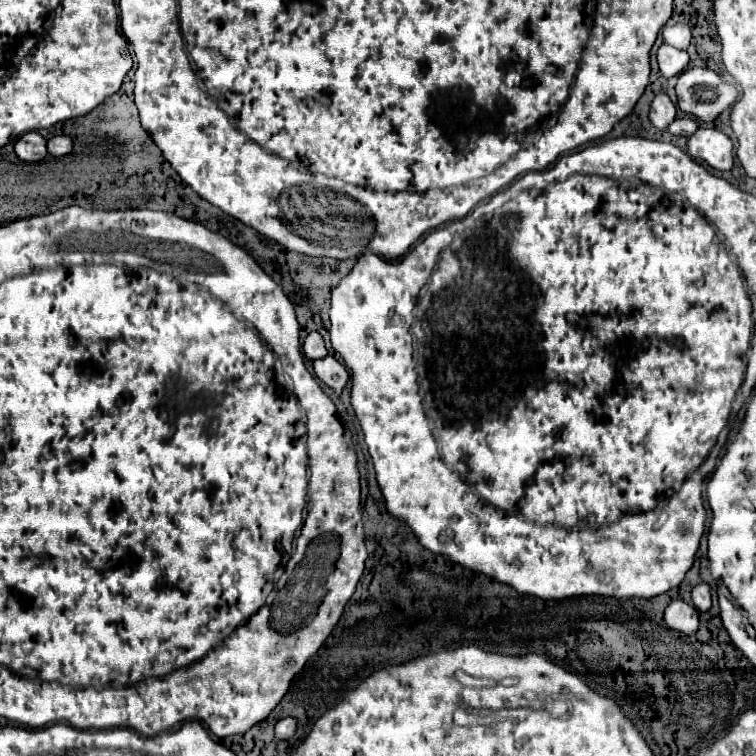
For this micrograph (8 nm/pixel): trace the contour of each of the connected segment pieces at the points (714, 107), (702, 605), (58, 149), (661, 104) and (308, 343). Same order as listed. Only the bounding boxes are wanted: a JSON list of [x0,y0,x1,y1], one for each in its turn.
[[676,68,738,122],[692,582,712,612],[48,136,72,156],[650,94,676,130],[302,332,328,360]]

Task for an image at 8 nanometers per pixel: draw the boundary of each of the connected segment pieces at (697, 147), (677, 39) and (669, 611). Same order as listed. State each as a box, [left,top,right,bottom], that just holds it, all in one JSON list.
[[688,128,734,170],[664,24,692,50],[664,598,698,634]]

